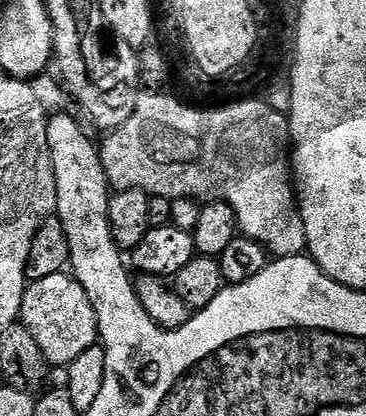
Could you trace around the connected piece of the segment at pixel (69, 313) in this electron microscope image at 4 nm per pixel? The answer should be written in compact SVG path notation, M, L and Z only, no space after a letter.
M66 272L27 283L20 323L32 338L36 338L36 346L44 350L44 358L52 366L68 366L100 340L96 310L92 310L92 302L88 302L84 286Z

